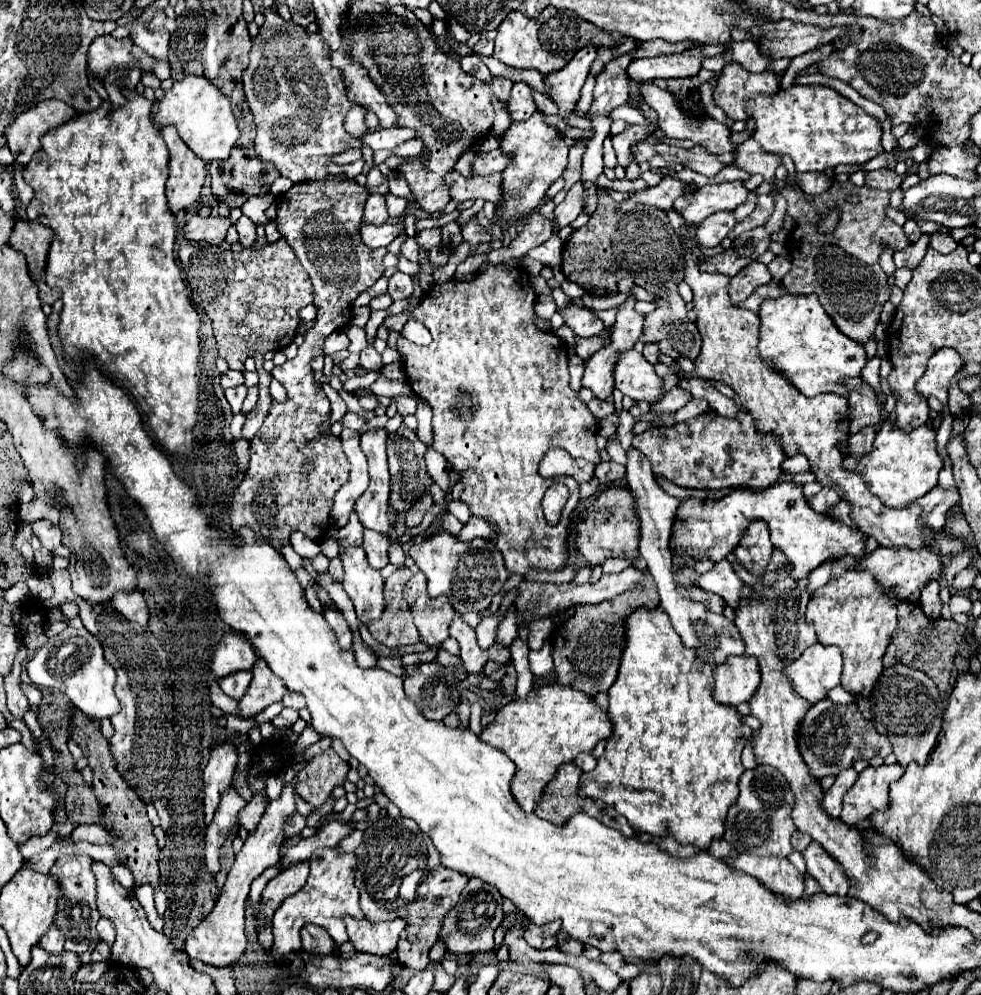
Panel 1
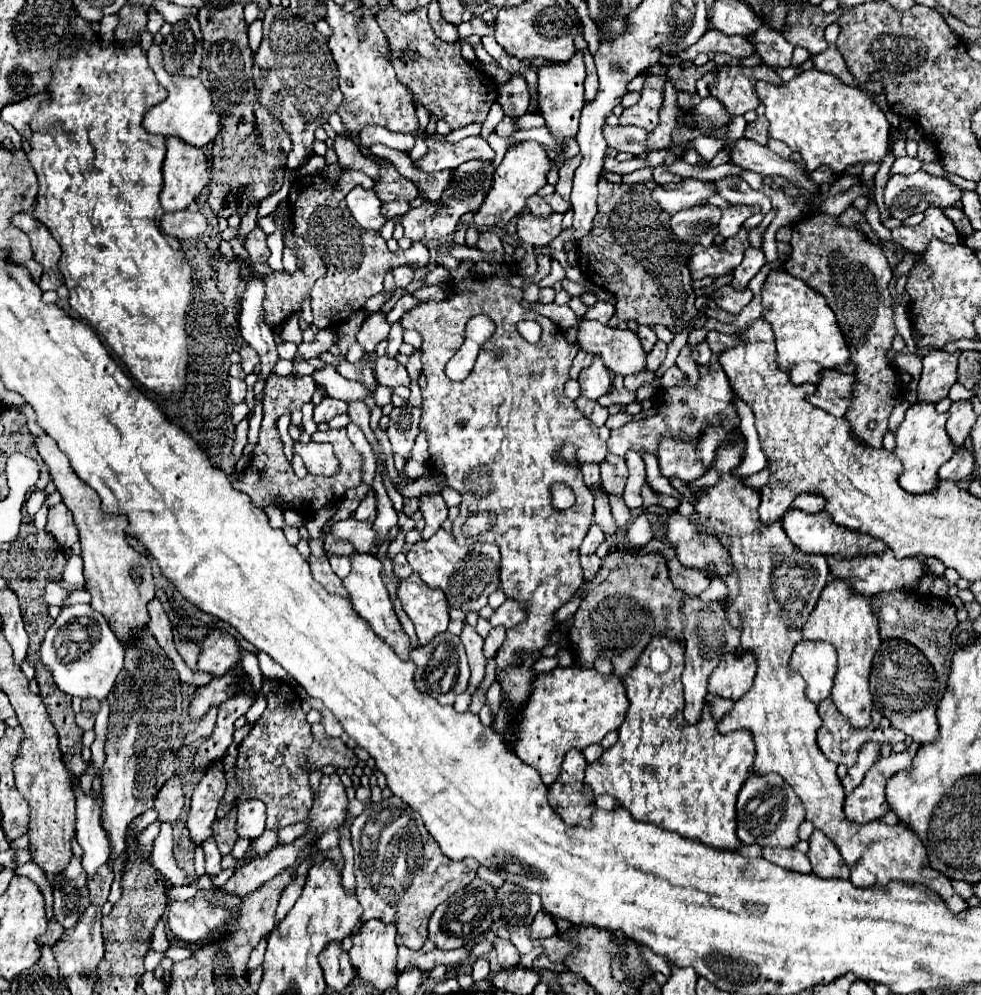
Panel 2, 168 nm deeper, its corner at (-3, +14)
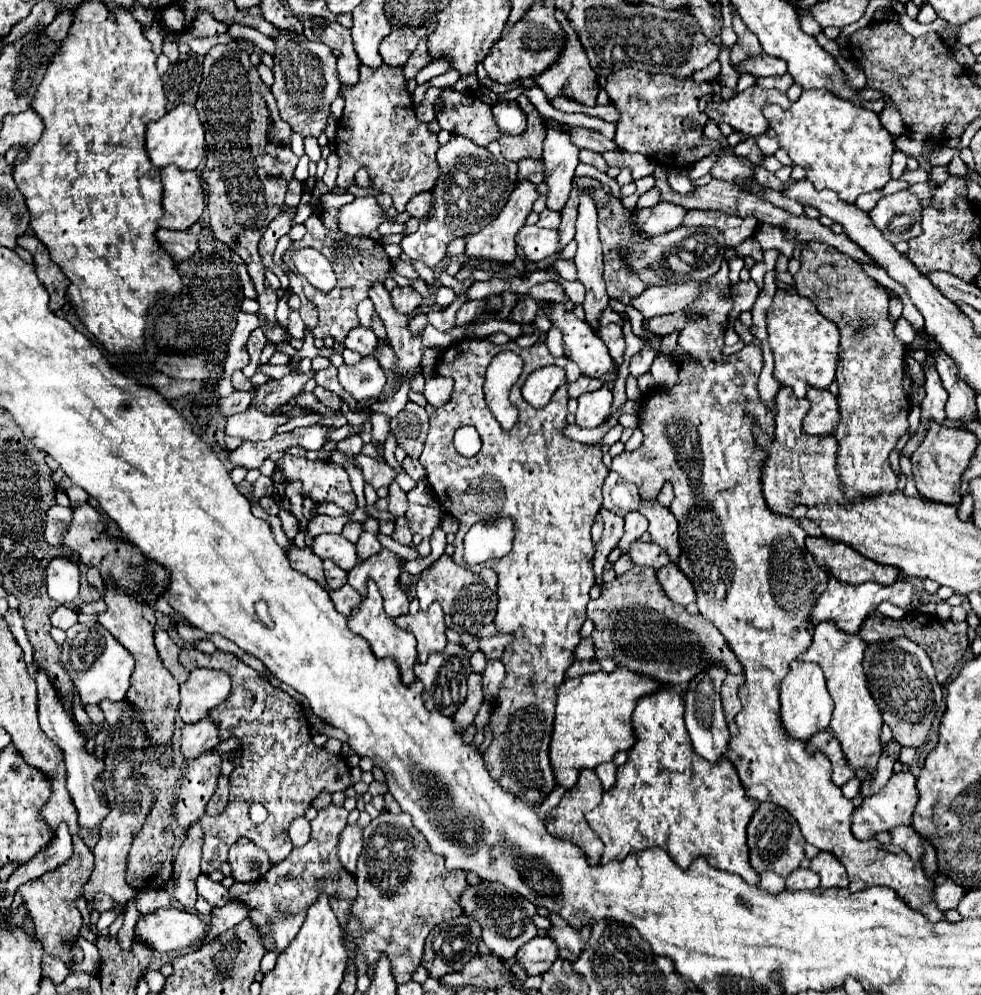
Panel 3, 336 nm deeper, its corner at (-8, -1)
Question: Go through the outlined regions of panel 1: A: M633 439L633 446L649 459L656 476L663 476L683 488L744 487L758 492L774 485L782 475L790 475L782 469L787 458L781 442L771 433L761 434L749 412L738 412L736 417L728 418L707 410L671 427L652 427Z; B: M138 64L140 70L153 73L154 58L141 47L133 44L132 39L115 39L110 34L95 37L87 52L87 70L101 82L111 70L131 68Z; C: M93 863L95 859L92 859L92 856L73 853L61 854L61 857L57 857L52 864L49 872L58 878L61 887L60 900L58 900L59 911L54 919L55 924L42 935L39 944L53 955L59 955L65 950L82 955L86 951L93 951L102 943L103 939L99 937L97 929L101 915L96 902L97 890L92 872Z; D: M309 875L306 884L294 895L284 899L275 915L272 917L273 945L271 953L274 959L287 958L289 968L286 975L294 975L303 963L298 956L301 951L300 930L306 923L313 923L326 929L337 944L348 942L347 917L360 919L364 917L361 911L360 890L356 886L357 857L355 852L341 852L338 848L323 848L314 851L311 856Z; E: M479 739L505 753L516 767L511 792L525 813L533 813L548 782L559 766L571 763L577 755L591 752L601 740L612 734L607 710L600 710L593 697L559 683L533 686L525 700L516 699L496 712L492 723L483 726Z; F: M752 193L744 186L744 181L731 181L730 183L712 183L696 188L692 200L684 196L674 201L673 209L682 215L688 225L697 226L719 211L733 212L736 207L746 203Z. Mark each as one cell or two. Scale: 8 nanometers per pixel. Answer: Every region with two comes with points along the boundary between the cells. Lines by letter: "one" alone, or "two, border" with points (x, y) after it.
A: one
B: one
C: two, border (55, 924), (63, 935), (65, 949)
D: one
E: one
F: one

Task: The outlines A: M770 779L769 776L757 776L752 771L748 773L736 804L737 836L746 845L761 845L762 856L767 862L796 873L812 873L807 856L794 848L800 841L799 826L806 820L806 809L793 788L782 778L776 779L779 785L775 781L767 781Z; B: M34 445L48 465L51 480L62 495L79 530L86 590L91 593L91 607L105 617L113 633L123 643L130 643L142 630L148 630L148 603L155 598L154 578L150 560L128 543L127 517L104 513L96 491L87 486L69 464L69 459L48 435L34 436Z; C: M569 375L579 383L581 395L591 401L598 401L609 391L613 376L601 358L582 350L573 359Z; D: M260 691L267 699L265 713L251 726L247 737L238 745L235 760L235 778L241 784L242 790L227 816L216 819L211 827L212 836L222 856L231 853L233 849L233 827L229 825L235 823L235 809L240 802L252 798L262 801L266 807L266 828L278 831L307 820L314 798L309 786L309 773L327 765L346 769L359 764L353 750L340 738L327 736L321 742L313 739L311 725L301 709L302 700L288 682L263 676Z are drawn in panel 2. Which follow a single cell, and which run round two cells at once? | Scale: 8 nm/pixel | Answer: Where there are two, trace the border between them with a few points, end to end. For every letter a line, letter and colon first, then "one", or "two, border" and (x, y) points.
A: two, border (763, 848), (765, 846), (793, 848)
B: one
C: two, border (594, 356), (591, 364), (580, 371), (577, 379)
D: one

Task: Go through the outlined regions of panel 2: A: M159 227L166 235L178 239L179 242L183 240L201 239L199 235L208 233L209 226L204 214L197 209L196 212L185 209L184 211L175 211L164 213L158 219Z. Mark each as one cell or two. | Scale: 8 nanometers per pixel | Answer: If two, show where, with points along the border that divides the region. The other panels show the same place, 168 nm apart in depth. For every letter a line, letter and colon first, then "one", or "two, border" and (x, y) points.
A: one

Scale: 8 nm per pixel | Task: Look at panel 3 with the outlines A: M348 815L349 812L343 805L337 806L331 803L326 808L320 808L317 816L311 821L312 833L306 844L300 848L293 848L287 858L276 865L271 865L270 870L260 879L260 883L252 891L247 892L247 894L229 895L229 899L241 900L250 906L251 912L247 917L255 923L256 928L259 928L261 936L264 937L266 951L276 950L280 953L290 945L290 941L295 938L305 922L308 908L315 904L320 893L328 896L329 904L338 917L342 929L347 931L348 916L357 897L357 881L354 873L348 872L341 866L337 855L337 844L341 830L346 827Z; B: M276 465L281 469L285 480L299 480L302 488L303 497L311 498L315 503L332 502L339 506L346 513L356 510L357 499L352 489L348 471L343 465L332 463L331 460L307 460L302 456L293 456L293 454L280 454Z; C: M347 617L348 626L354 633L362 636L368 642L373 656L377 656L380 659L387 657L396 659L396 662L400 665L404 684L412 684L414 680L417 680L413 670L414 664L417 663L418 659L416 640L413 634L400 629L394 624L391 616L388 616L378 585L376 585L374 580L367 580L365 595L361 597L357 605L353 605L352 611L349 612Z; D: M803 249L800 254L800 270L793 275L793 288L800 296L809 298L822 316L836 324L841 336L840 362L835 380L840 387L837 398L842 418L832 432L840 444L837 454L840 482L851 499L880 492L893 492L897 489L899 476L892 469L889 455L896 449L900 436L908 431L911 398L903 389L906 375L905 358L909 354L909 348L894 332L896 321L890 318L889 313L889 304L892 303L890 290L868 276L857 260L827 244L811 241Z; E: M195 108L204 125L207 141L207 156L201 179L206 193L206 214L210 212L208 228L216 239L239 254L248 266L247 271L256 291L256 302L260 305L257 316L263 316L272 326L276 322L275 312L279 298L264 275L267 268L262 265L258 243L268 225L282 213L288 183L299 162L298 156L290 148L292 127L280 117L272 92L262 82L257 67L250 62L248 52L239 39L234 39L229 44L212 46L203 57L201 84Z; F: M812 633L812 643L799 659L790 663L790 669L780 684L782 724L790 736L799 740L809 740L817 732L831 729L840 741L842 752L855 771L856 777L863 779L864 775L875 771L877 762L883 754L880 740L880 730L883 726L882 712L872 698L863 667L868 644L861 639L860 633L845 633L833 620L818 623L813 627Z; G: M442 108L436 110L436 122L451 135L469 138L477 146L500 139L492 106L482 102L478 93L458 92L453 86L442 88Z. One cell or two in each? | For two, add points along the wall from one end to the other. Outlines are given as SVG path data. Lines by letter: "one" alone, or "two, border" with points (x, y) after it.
A: one
B: one
C: one
D: one
E: one
F: two, border (799, 659), (814, 661), (823, 672), (827, 692), (832, 700), (829, 728)
G: one

